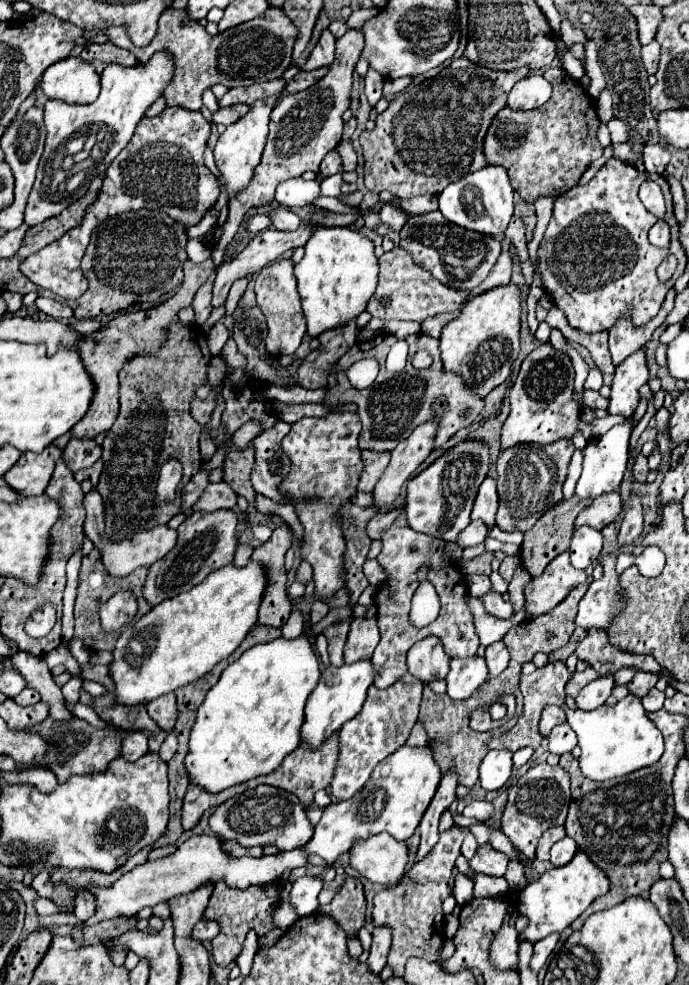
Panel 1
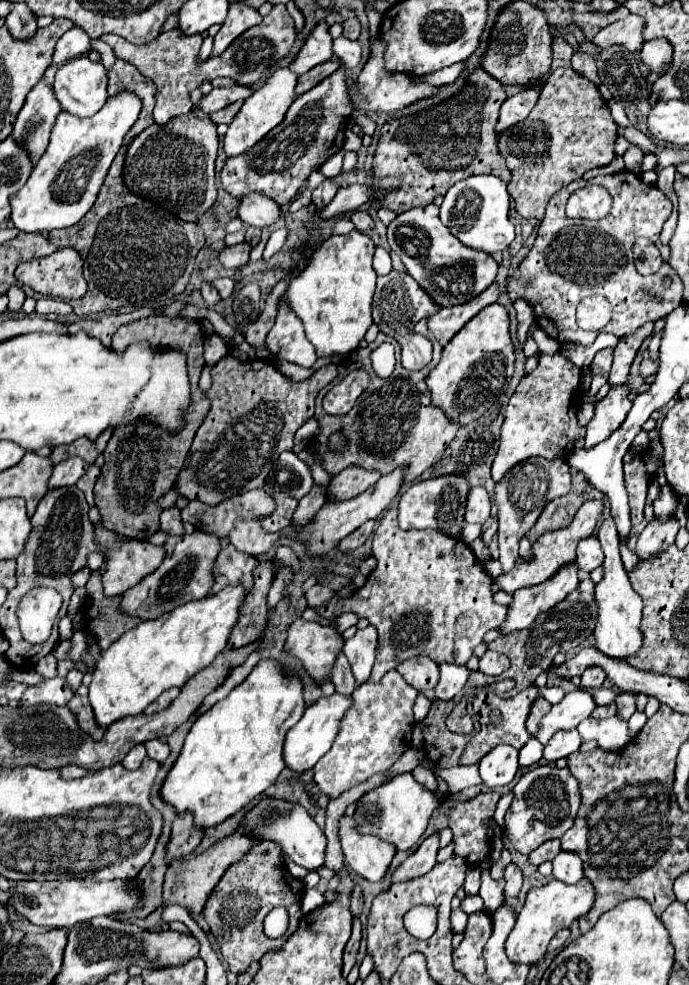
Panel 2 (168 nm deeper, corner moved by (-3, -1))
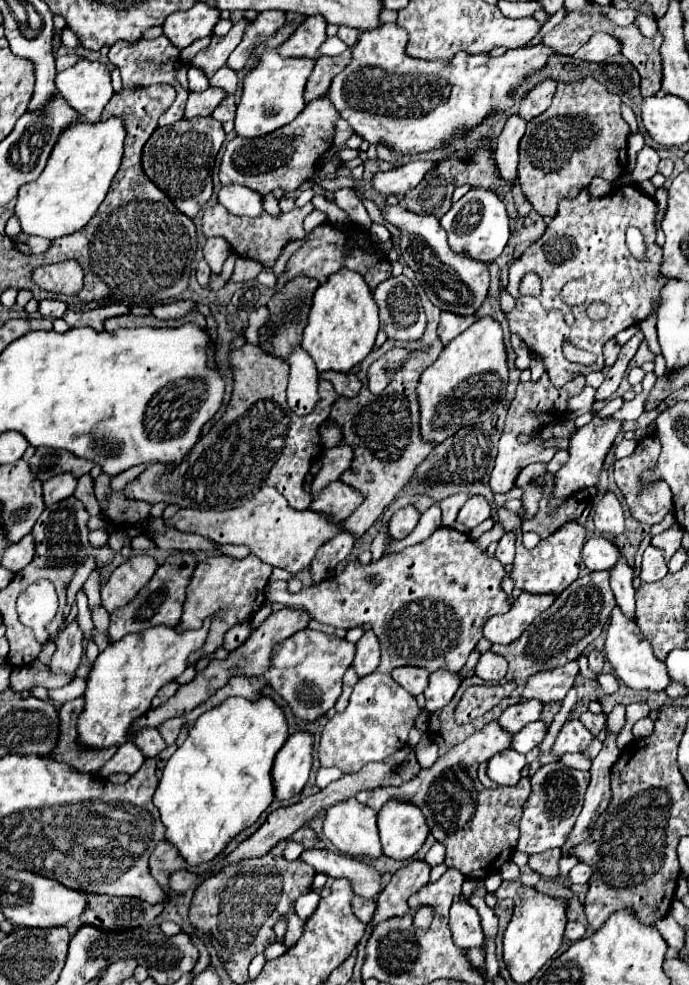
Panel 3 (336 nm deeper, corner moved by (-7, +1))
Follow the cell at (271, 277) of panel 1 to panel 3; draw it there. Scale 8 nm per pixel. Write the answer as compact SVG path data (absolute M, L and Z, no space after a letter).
M299 346L293 350L289 366L291 378L287 388L287 404L297 416L307 416L319 402L319 374L315 370L315 362L311 362L311 358L307 358L307 352Z

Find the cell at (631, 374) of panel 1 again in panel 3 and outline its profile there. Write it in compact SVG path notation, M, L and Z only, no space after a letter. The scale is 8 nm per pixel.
M593 418L587 426L579 428L571 436L569 462L565 466L561 466L561 470L555 472L555 476L553 476L553 492L551 492L551 500L549 500L549 514L555 508L559 508L569 496L577 494L579 490L587 490L589 486L593 486L599 480L599 472L603 468L605 454L613 446L613 440L619 434L619 430L621 430L621 422L617 422L613 418Z

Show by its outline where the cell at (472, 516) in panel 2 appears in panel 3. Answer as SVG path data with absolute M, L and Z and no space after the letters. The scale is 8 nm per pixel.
M473 496L473 498L469 498L465 504L463 504L463 508L459 510L459 514L457 514L457 522L461 522L463 526L467 526L467 528L475 528L475 526L479 526L483 520L487 520L491 516L491 506L489 506L489 502L483 498L483 496Z

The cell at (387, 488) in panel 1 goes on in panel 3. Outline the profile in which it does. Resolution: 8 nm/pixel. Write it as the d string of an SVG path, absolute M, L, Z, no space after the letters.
M263 488L249 502L227 512L197 512L181 508L173 518L165 520L165 526L175 528L179 532L199 534L217 544L249 546L251 554L291 574L297 574L307 568L311 564L311 558L315 558L317 548L327 542L327 538L333 538L341 532L339 524L333 524L325 514L315 514L311 510L293 510L291 506L287 506L287 500L275 488Z

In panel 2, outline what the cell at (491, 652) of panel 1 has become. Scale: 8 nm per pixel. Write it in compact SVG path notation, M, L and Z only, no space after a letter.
M487 650L481 660L479 660L479 670L483 674L489 674L489 676L501 676L507 668L509 668L509 658L501 652L493 652L493 650Z

